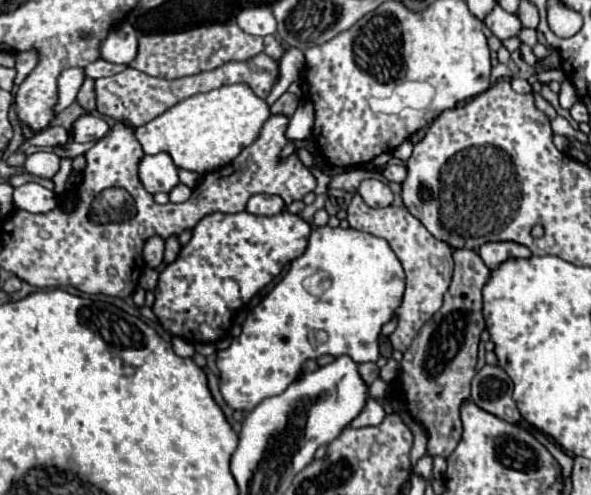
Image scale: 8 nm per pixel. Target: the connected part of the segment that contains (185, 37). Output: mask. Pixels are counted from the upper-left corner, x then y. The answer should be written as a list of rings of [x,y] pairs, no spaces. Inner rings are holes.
[[[230,21],[230,23],[200,25],[200,27],[188,29],[188,31],[178,31],[178,33],[140,35],[138,55],[130,65],[152,77],[178,79],[178,77],[216,69],[228,61],[248,61],[262,51],[264,51],[262,37],[248,35],[242,29],[238,29],[238,25],[234,21]]]

